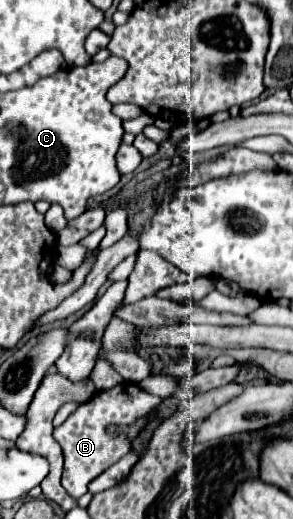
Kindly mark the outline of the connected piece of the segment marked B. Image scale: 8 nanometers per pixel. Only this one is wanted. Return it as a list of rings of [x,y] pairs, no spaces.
[[[121,382],[105,392],[97,392],[91,400],[83,402],[61,426],[53,430],[53,438],[63,448],[65,466],[63,466],[63,488],[73,496],[79,498],[87,492],[87,484],[105,472],[111,464],[121,460],[129,450],[131,444],[125,438],[113,438],[107,434],[109,424],[133,424],[137,418],[145,416],[147,412],[155,410],[161,404],[159,396],[153,396],[139,388],[133,382]]]

